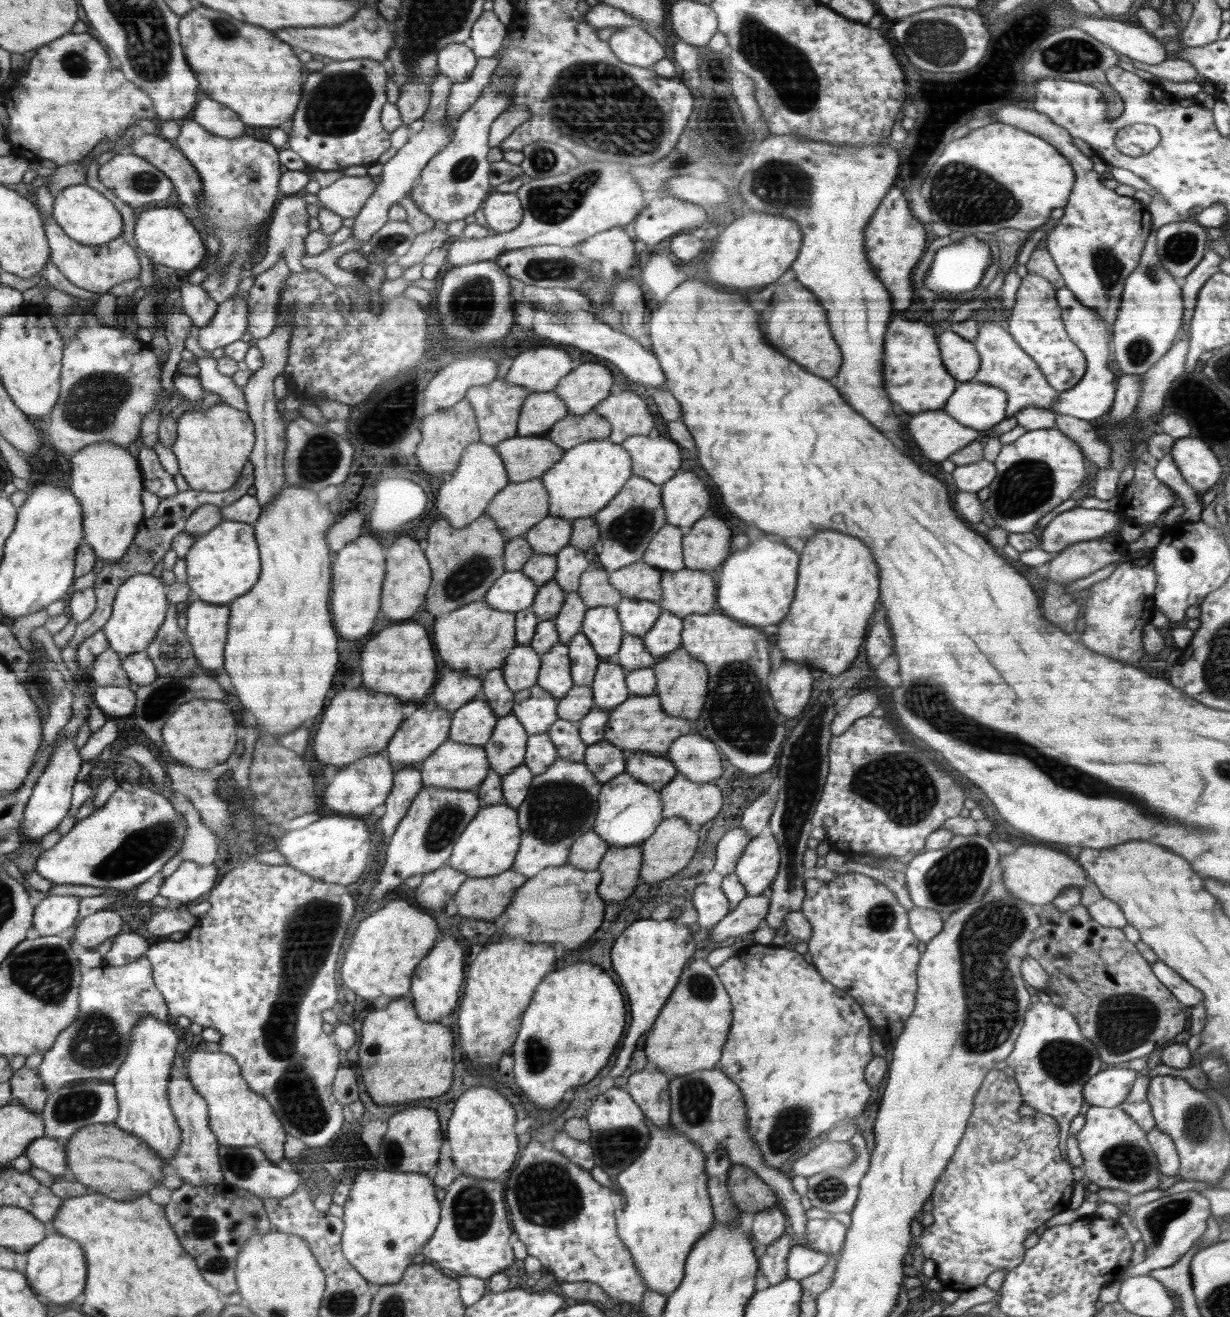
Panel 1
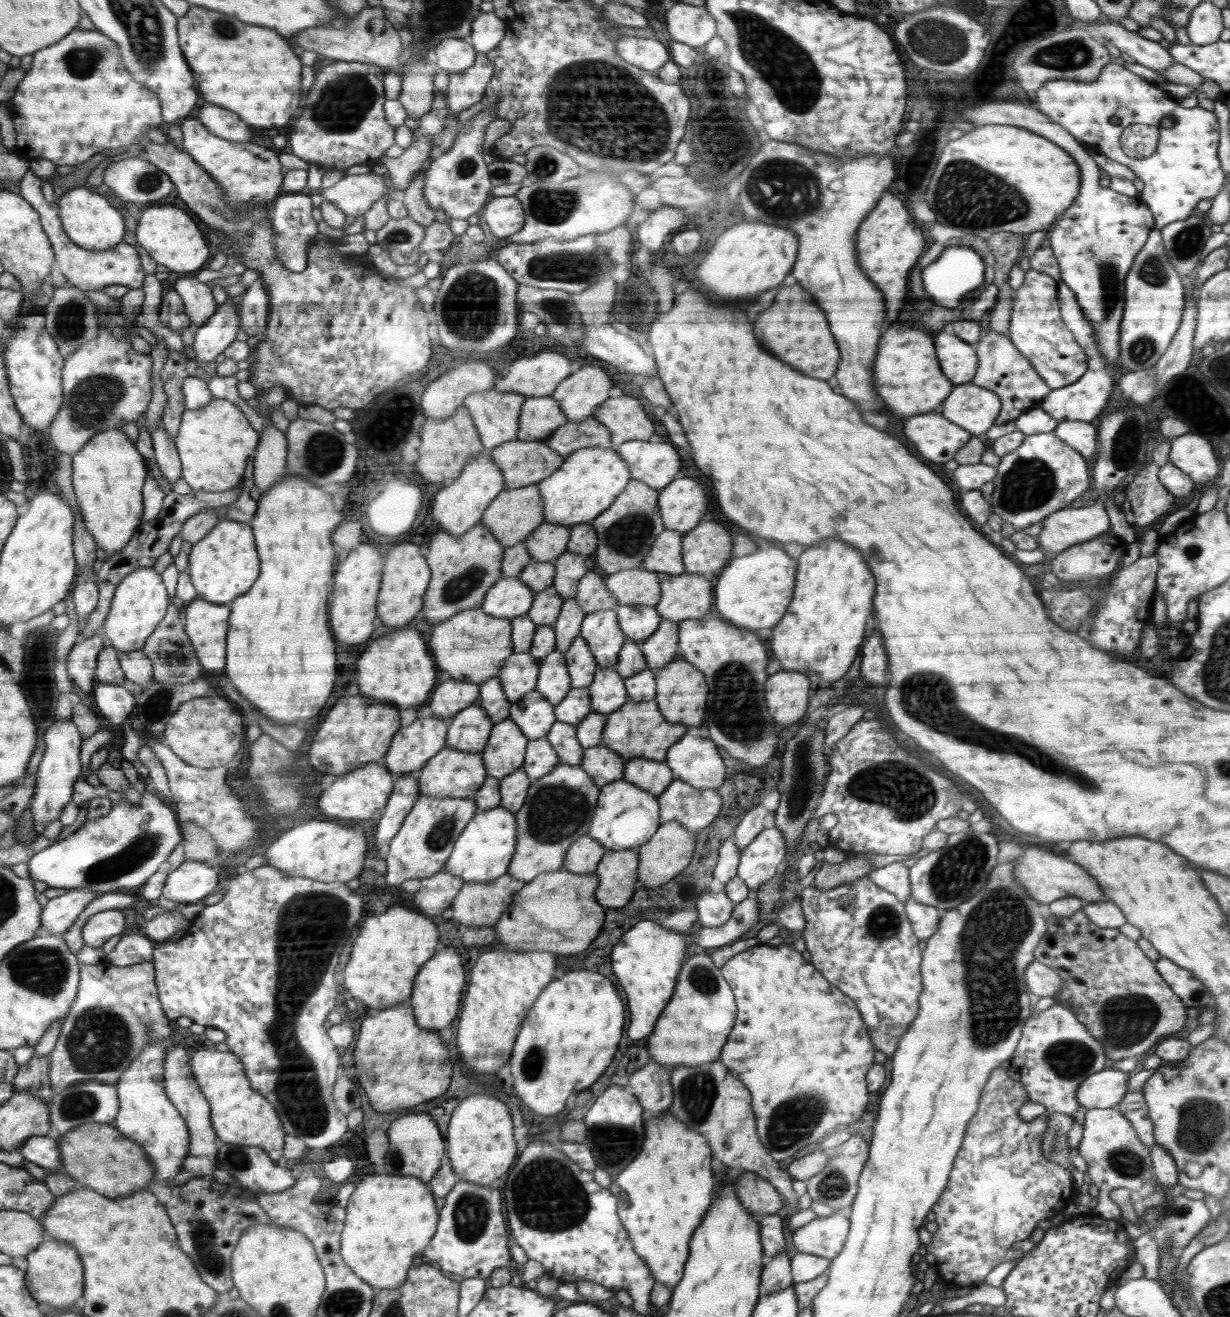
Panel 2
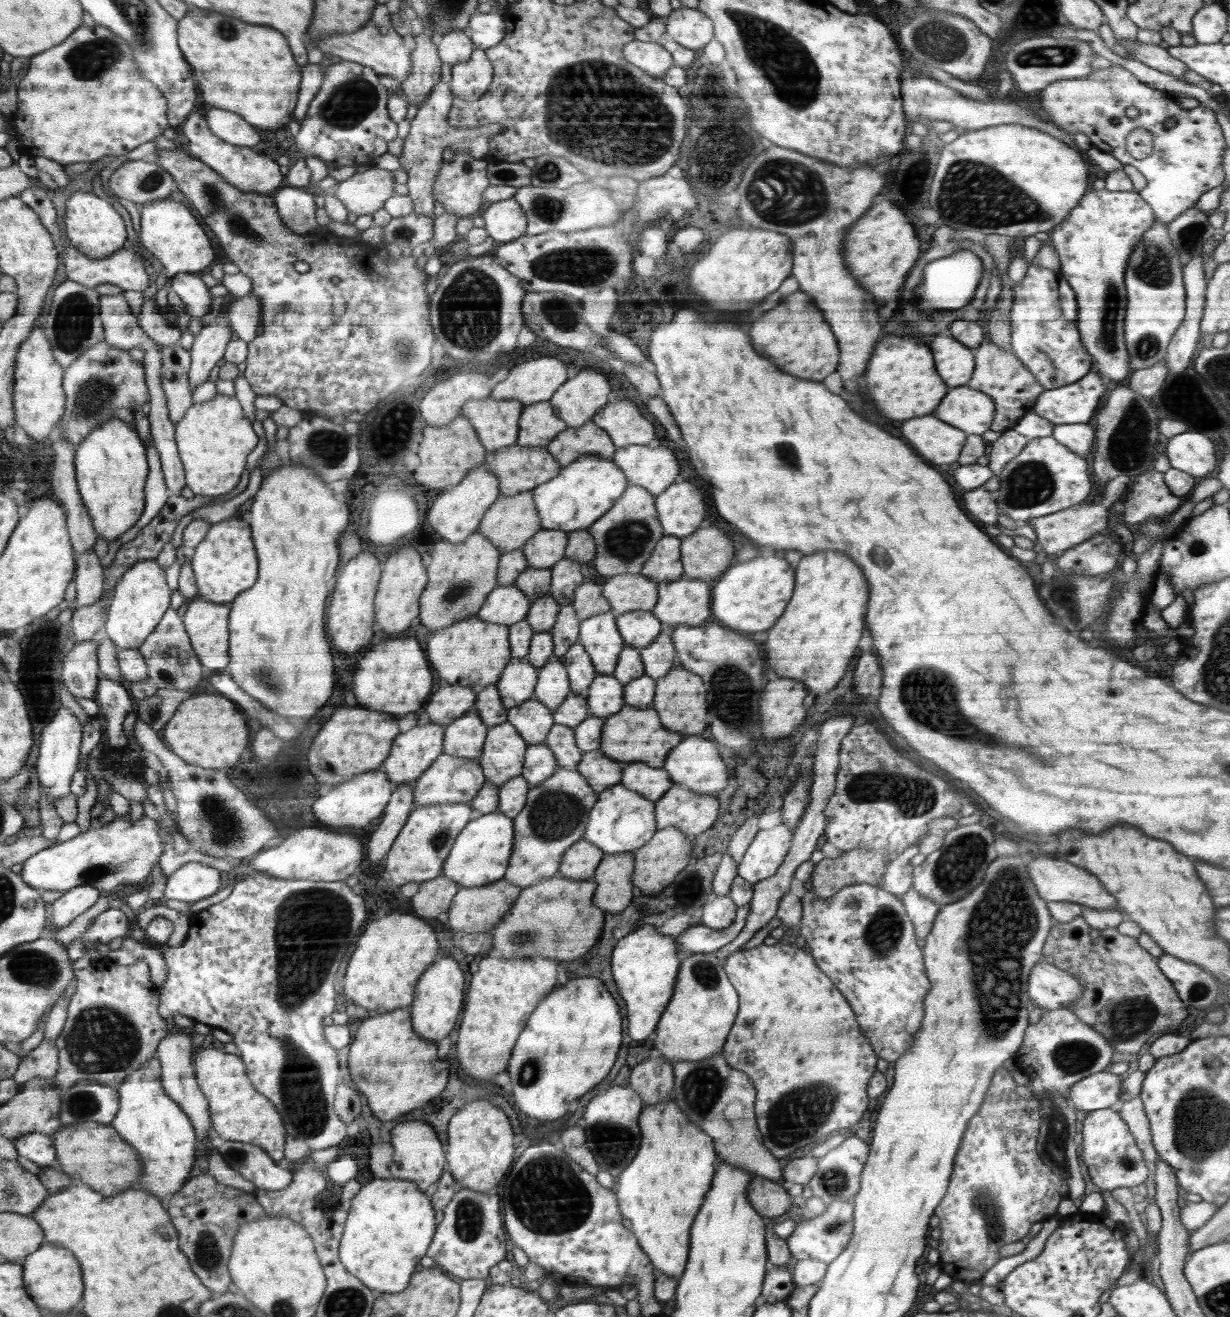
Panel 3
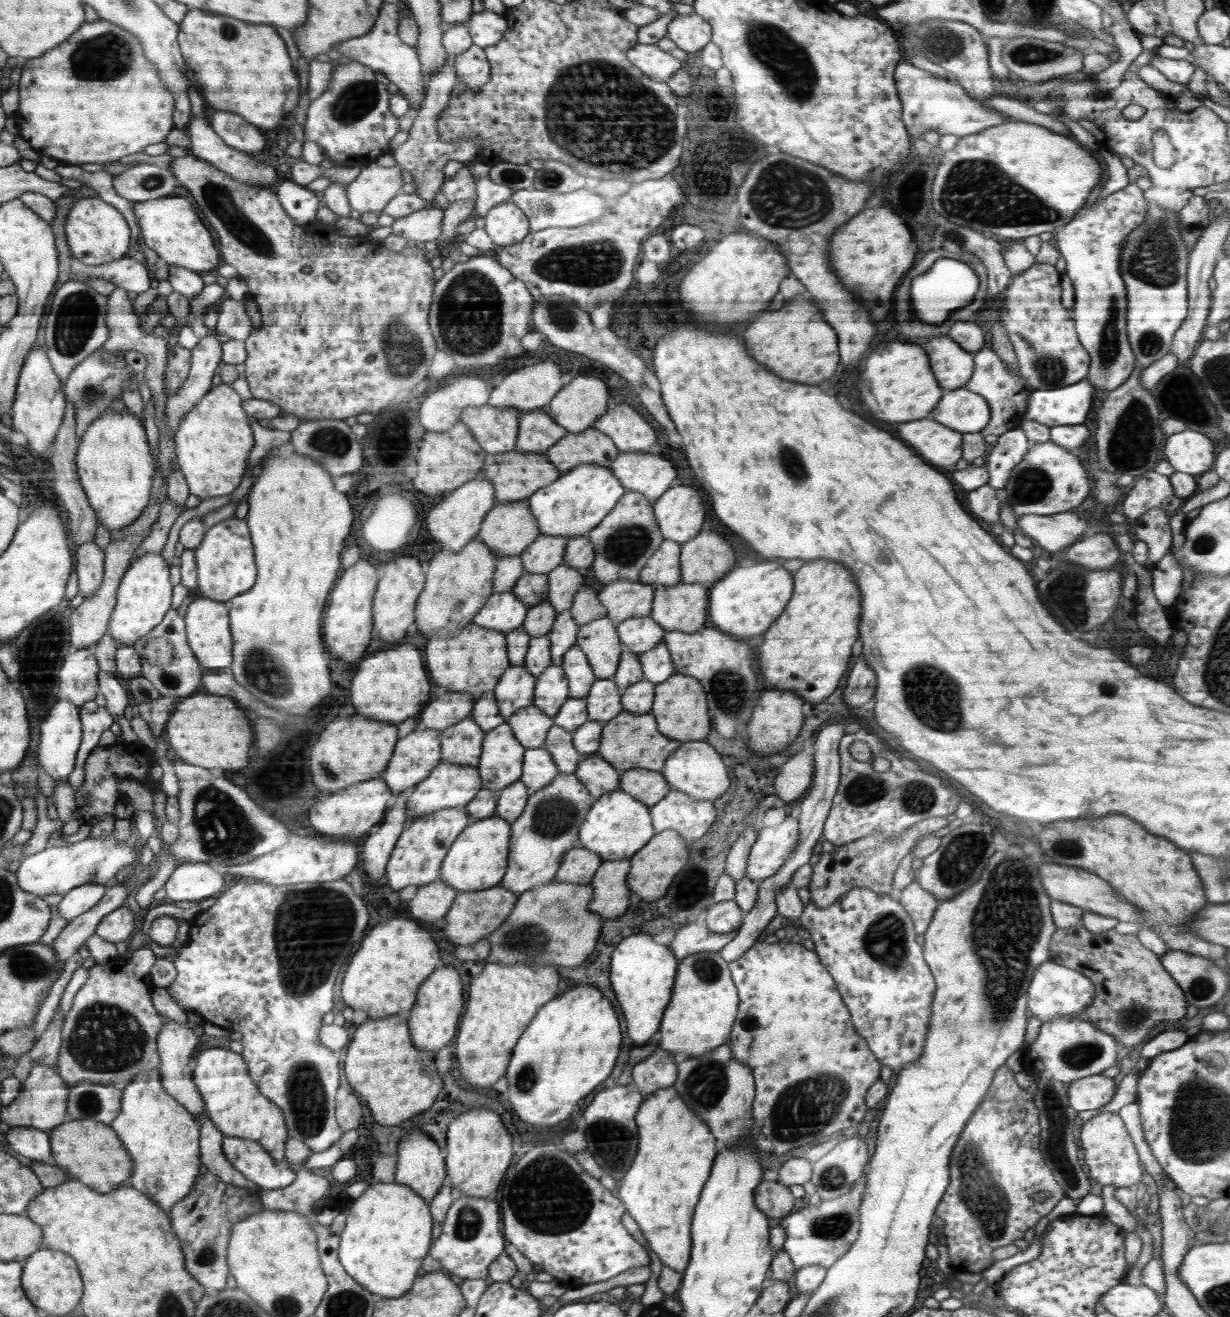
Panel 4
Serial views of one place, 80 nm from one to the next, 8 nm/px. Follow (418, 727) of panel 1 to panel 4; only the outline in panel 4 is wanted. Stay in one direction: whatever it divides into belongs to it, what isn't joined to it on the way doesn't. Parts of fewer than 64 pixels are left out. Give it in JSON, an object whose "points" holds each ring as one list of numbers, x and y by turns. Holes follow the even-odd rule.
{"points":[[414,730,399,740,382,778,395,795,431,775,442,759,442,730]]}

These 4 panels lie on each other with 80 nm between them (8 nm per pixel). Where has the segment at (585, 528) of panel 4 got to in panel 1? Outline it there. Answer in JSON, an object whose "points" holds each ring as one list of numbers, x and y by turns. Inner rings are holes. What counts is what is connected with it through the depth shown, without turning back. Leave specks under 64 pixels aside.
{"points":[[610,439,602,441,588,441,578,447,571,448,563,455,563,458,542,476,544,486,547,487,547,493,550,497,551,508,548,511,550,516,559,516,574,521,577,518,596,515,602,511,620,491,627,485,627,481,634,475,634,461,630,453,623,448,622,444,614,444]]}

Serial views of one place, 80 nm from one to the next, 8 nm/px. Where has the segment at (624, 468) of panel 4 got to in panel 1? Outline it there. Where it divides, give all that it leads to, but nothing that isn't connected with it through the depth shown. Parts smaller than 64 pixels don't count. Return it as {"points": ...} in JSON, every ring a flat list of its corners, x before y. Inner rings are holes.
{"points":[[658,434,653,437,635,435,622,445,634,461,634,475,656,485,664,485,681,470,680,448,671,439]]}

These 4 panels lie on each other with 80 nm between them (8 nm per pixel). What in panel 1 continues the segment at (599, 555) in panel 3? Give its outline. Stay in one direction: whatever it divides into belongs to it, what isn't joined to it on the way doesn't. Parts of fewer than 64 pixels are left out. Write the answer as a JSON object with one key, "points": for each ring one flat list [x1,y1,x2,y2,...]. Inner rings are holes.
{"points":[[633,475,623,490,602,511,593,515,599,528,598,560,609,574,642,559,648,545,665,526,667,517,662,490,662,485]]}

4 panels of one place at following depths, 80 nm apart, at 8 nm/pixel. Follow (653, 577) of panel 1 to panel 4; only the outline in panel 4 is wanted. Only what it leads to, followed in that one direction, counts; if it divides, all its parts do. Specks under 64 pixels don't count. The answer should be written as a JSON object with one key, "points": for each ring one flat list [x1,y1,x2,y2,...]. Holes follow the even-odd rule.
{"points":[[617,580,604,585,599,600,607,607,607,616,618,626,635,616,649,616,654,604,655,586,639,581]]}

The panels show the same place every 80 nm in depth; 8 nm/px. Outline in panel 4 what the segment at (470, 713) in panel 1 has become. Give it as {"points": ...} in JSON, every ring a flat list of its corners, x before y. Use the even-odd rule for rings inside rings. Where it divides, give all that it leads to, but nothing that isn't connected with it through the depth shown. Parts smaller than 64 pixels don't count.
{"points":[[470,716,442,731,442,759,477,767,486,733]]}

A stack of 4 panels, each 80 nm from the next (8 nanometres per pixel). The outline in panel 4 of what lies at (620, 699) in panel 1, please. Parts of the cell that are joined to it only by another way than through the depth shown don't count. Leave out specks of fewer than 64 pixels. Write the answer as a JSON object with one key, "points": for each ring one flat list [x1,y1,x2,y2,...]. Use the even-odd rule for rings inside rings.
{"points":[[613,678,596,679,590,688,590,693,585,697,587,717,589,720,598,720,606,724,622,712,620,698,623,696,620,696,620,688]]}

